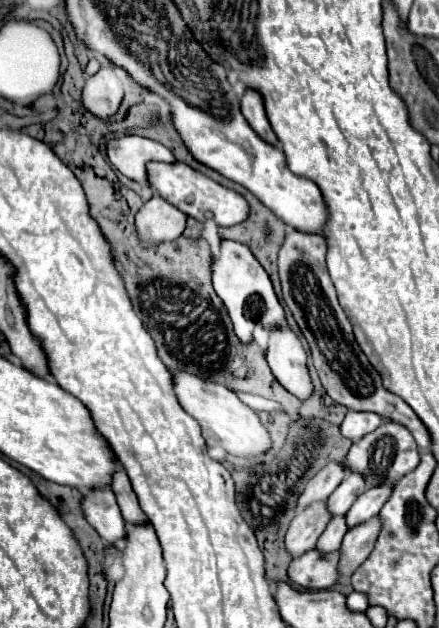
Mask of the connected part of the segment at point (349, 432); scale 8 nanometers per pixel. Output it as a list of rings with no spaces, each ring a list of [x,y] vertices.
[[[350,410],[346,414],[346,418],[342,420],[340,430],[342,430],[342,434],[346,438],[356,442],[362,436],[370,434],[372,430],[376,430],[380,424],[382,424],[382,418],[378,414],[374,414],[374,412],[354,412],[354,410]]]

